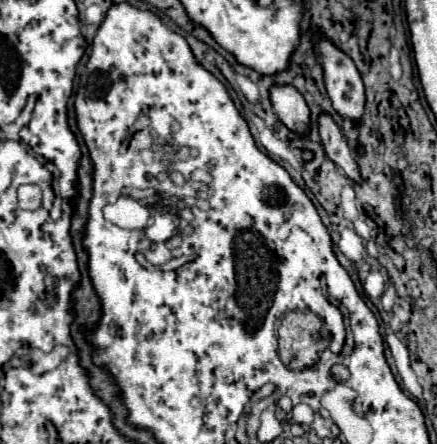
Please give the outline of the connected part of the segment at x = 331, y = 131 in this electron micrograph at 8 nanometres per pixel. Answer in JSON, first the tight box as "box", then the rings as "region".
{"box":[319,114,361,184],"region":[[[329,114],[319,116],[319,134],[321,134],[321,140],[323,140],[323,148],[327,152],[327,158],[337,168],[341,168],[349,180],[353,180],[355,184],[361,184],[359,166],[353,160],[351,150],[349,150],[345,138],[339,132],[339,126],[333,122],[333,118]]]}

